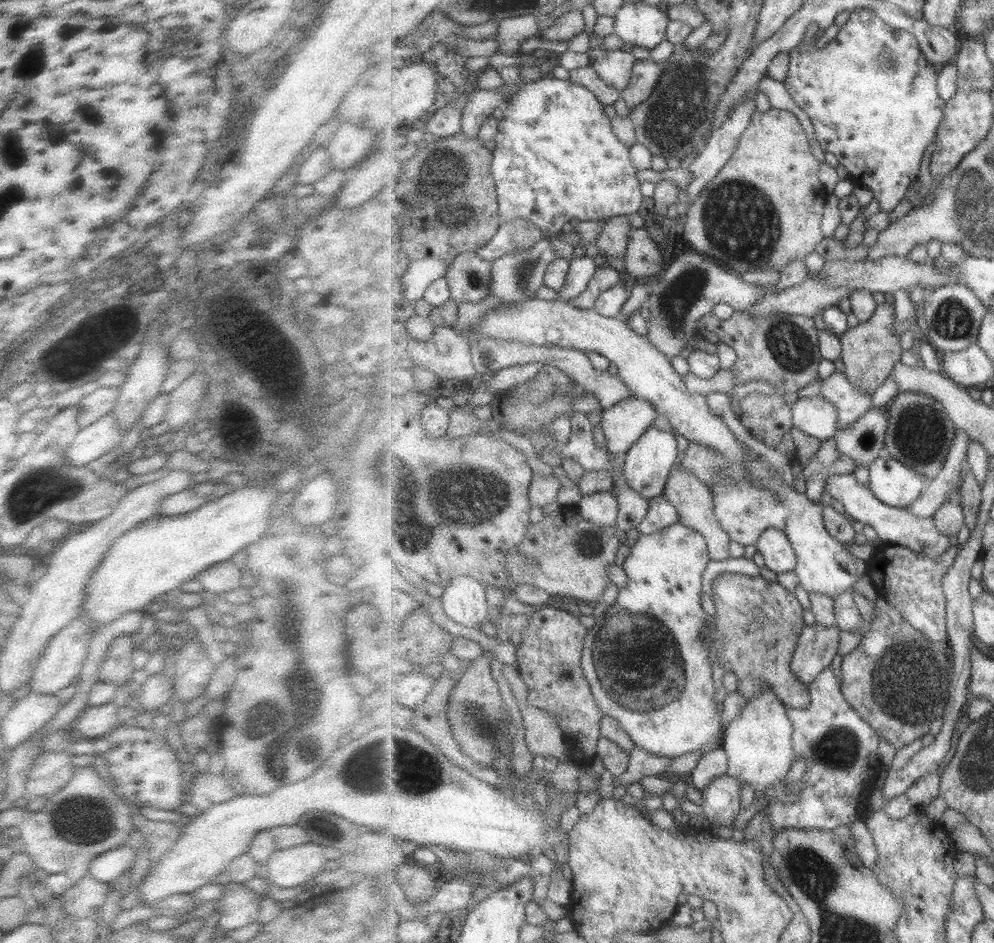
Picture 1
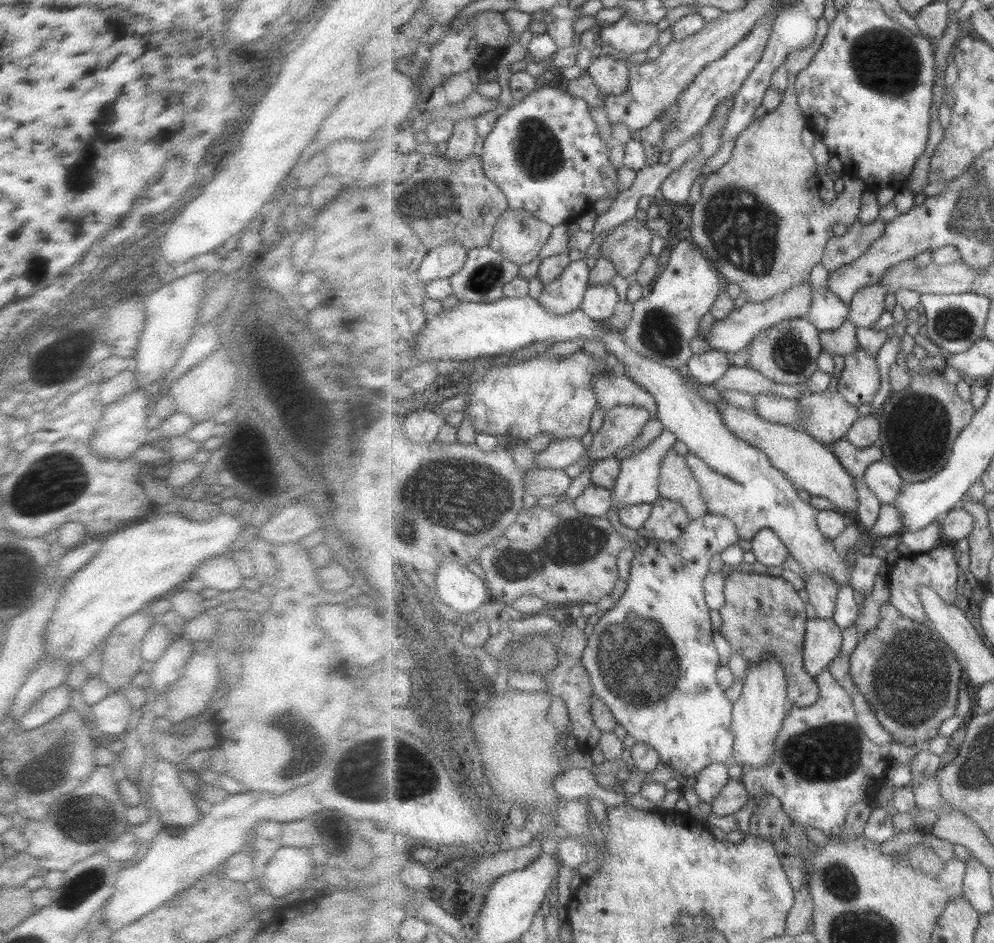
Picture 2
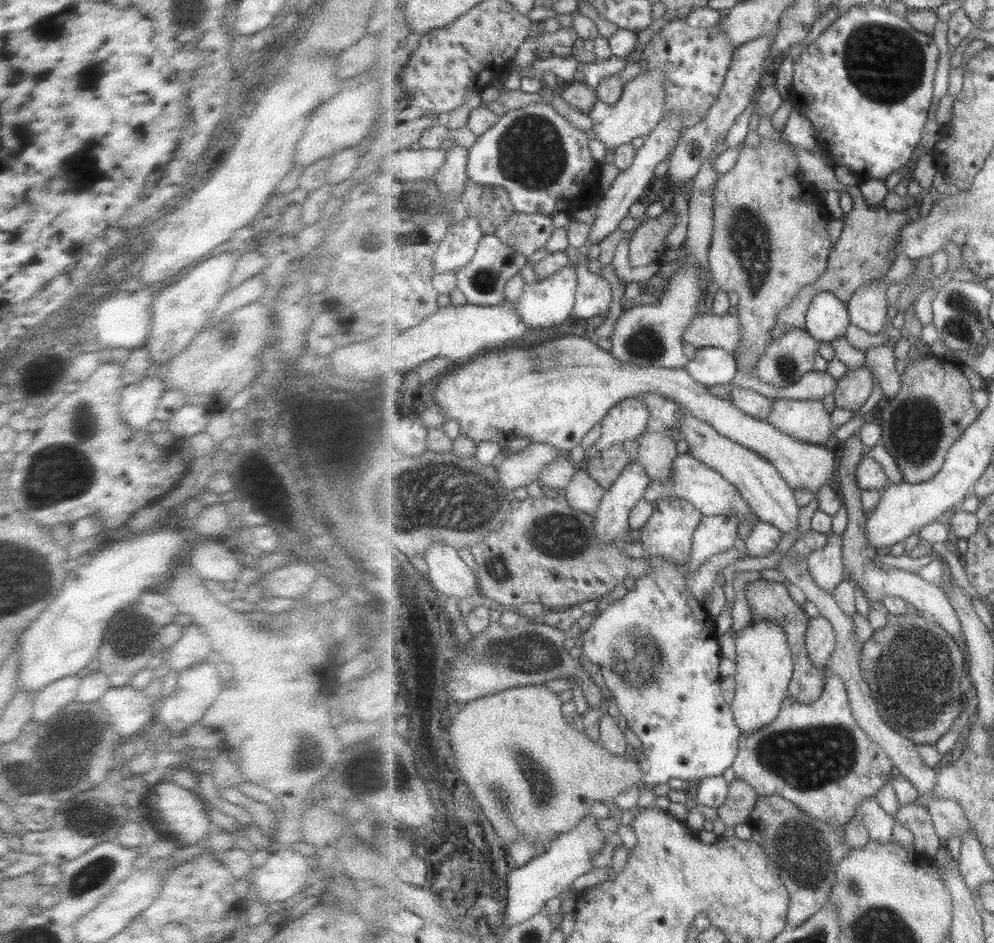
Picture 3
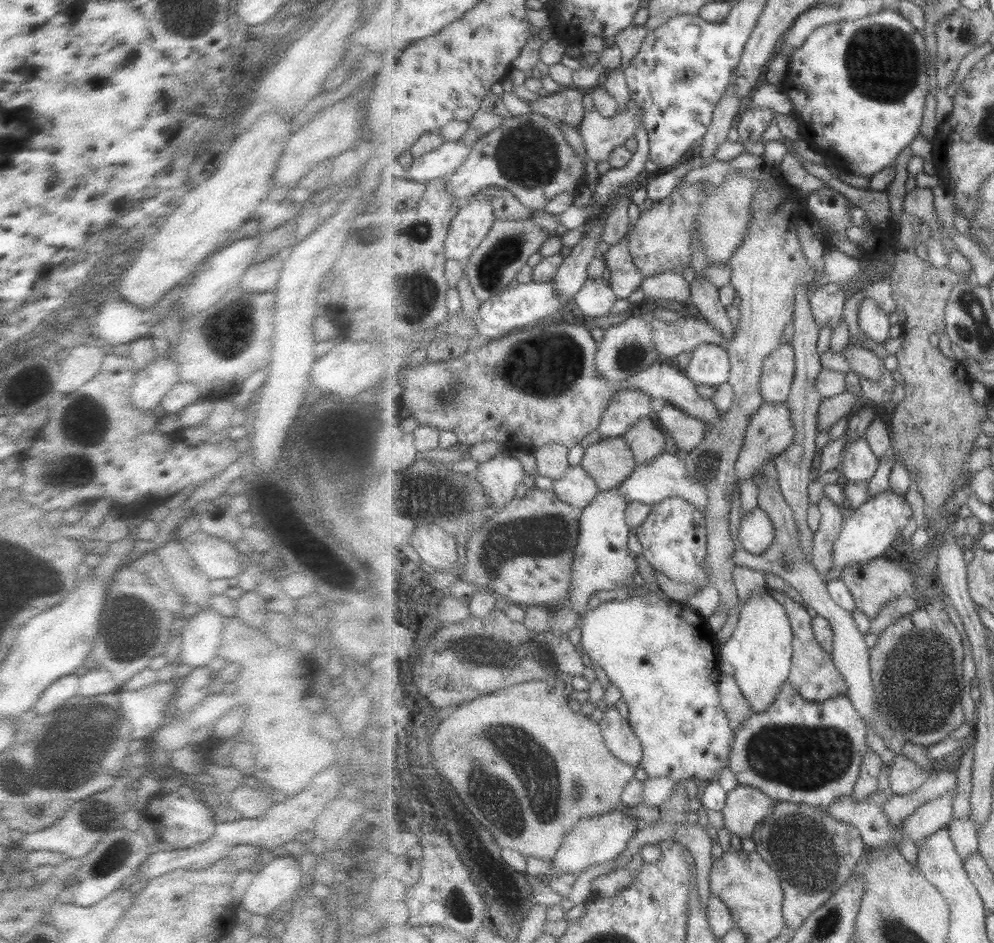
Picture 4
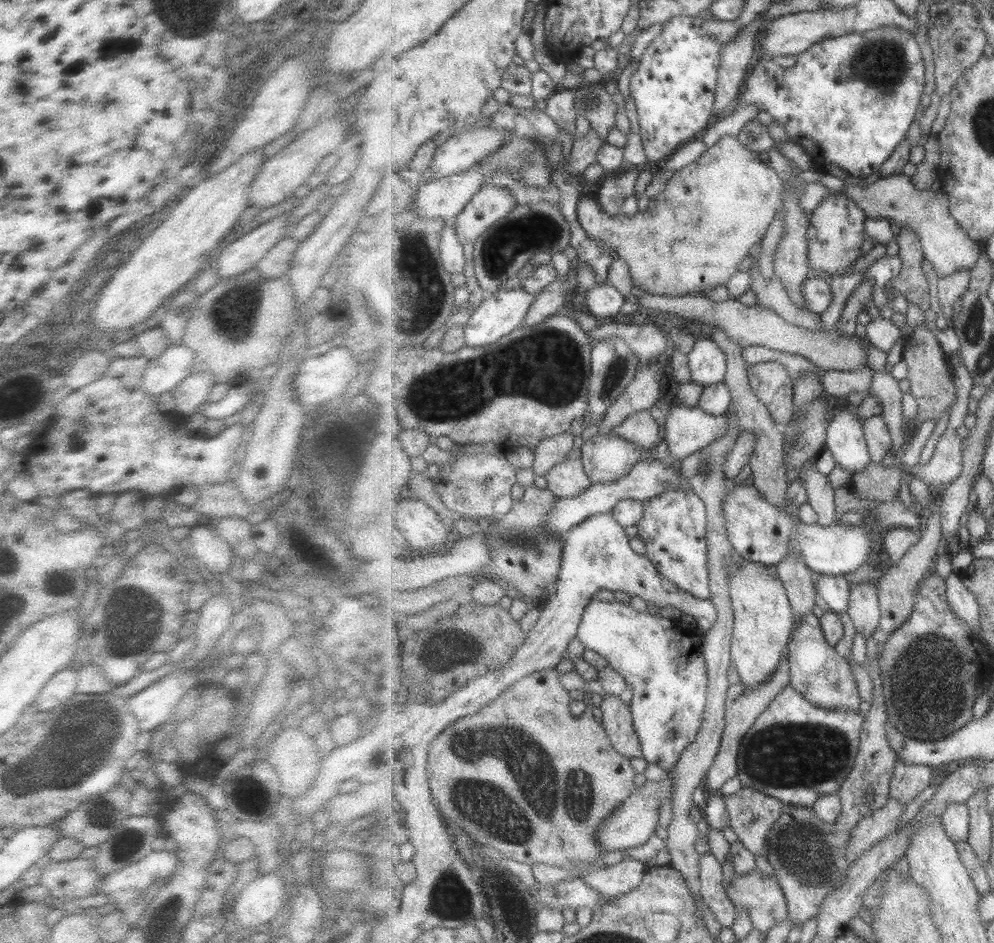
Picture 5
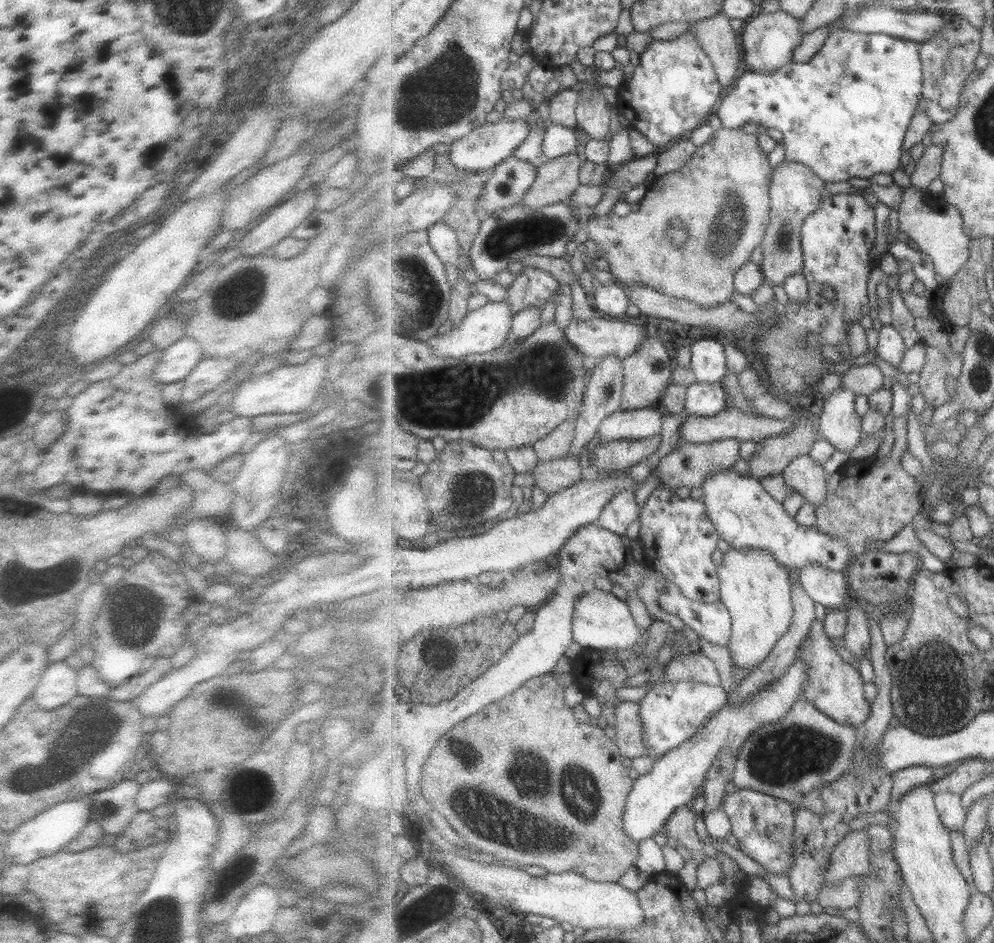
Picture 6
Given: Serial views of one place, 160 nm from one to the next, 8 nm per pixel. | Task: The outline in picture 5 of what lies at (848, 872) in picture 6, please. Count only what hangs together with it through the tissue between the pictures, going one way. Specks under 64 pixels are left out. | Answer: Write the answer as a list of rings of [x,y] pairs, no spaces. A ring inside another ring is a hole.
[[[890,798],[885,808],[867,816],[853,832],[849,842],[847,860],[849,866],[866,852],[877,846],[883,839],[897,832],[899,822],[906,815],[907,807]]]

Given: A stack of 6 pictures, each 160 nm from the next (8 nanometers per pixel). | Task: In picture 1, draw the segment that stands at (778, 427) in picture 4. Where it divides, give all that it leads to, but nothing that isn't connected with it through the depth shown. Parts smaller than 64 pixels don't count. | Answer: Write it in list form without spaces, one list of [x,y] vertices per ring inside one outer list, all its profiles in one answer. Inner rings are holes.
[[[835,371],[829,378],[824,379],[820,395],[825,401],[835,405],[839,413],[838,428],[847,428],[873,409],[873,396],[863,392],[845,373]]]

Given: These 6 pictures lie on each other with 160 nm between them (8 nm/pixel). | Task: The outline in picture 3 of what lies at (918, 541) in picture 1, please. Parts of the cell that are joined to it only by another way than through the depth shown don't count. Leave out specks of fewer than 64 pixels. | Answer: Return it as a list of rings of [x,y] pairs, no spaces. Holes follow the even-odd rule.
[[[567,336],[565,338],[553,338],[553,340],[543,340],[543,342],[537,342],[537,344],[531,344],[527,348],[513,348],[513,346],[505,347],[505,350],[497,349],[489,352],[485,352],[471,360],[465,361],[463,363],[458,363],[456,366],[451,367],[447,370],[436,384],[434,392],[429,393],[423,397],[417,398],[418,404],[427,403],[430,405],[436,405],[443,409],[447,421],[454,420],[459,424],[459,434],[463,434],[470,438],[475,445],[480,442],[485,442],[490,440],[491,442],[504,442],[512,440],[514,438],[530,438],[533,443],[548,444],[549,446],[554,446],[557,450],[571,450],[575,446],[581,444],[581,440],[587,436],[587,432],[593,430],[593,426],[600,424],[601,420],[605,418],[612,408],[617,404],[621,403],[622,400],[629,398],[639,397],[643,394],[659,394],[664,398],[674,401],[680,408],[687,409],[687,413],[691,413],[693,417],[699,418],[701,421],[705,421],[710,424],[717,432],[722,433],[723,436],[729,437],[731,440],[738,441],[739,444],[746,445],[747,448],[754,449],[761,456],[766,457],[767,460],[771,461],[780,473],[785,477],[786,481],[794,488],[810,488],[812,491],[817,492],[821,487],[835,487],[837,477],[837,464],[839,452],[831,445],[817,445],[807,443],[806,441],[797,440],[793,436],[789,436],[787,433],[783,433],[780,429],[775,428],[773,424],[769,424],[764,420],[758,420],[754,417],[747,415],[743,410],[739,409],[733,401],[725,400],[722,397],[715,396],[713,392],[710,391],[709,387],[696,381],[694,377],[690,375],[690,372],[685,368],[665,368],[659,365],[643,367],[638,364],[631,364],[629,362],[623,362],[619,360],[618,357],[613,356],[611,351],[601,348],[598,346],[594,339],[583,338],[583,336]]]

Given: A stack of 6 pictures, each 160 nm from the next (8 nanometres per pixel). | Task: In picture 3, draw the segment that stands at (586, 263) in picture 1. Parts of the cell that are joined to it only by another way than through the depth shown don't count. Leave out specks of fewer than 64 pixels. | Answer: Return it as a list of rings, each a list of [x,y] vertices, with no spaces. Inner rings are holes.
[[[570,265],[562,268],[562,271],[554,276],[540,280],[537,284],[525,284],[524,291],[515,301],[515,305],[518,306],[519,316],[522,316],[522,320],[525,320],[526,325],[538,331],[540,328],[555,326],[556,324],[561,325],[565,320],[569,320],[569,316],[573,315],[574,312],[578,290],[578,268]]]

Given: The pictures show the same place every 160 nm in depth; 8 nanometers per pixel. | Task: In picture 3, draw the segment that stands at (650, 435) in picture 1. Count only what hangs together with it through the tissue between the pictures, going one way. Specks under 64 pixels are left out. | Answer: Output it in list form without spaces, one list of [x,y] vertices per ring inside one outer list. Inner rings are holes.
[[[634,460],[603,495],[594,514],[598,537],[602,544],[617,542],[617,538],[622,538],[632,530],[632,510],[644,498],[651,482],[652,478],[643,465]]]

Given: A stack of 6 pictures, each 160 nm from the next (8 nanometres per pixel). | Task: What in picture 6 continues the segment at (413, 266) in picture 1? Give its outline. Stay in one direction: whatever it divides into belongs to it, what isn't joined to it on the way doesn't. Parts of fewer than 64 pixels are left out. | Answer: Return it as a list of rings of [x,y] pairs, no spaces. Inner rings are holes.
[[[514,155],[498,164],[488,175],[480,198],[480,216],[487,218],[515,206],[535,182],[538,168]]]

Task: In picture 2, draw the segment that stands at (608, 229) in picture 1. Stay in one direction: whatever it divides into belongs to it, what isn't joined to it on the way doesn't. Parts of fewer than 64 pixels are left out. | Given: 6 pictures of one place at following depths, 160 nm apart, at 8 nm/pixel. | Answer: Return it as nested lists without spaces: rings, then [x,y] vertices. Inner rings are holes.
[[[632,218],[623,224],[611,229],[610,235],[604,240],[600,256],[609,257],[615,264],[615,268],[621,277],[631,276],[642,268],[642,263],[651,252],[651,242],[653,242],[652,230],[645,229],[644,220]]]

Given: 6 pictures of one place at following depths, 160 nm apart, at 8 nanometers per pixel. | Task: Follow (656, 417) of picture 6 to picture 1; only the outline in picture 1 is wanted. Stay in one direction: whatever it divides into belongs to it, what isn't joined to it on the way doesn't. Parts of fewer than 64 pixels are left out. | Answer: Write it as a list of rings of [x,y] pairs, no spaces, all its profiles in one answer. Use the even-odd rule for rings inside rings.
[[[679,462],[674,466],[674,470],[671,471],[669,475],[666,490],[663,495],[678,509],[681,524],[687,525],[689,528],[702,533],[711,561],[723,561],[731,558],[730,544],[732,540],[727,534],[726,529],[724,529],[718,521],[718,516],[714,511],[714,492],[708,484],[699,480],[699,477],[689,472],[681,462]]]

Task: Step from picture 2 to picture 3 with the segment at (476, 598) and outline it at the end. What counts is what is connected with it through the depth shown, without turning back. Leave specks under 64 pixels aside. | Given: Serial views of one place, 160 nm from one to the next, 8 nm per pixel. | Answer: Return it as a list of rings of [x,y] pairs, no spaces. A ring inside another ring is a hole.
[[[447,544],[430,546],[424,554],[429,568],[431,584],[449,596],[459,598],[479,594],[476,570],[471,570],[459,556],[459,549]]]

